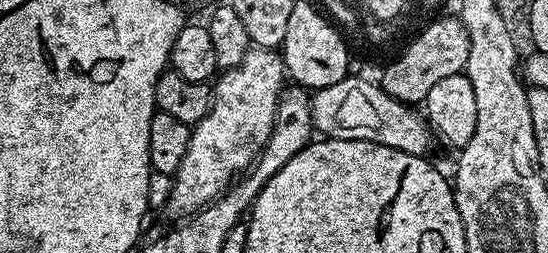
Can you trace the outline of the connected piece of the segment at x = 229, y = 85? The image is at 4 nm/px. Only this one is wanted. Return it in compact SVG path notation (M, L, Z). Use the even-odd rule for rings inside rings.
M256 46L250 47L239 66L226 68L216 77L211 88L209 113L192 125L189 149L171 180L173 189L165 200L165 208L171 215L188 218L206 208L256 161L273 133L277 104L286 80L282 53Z

